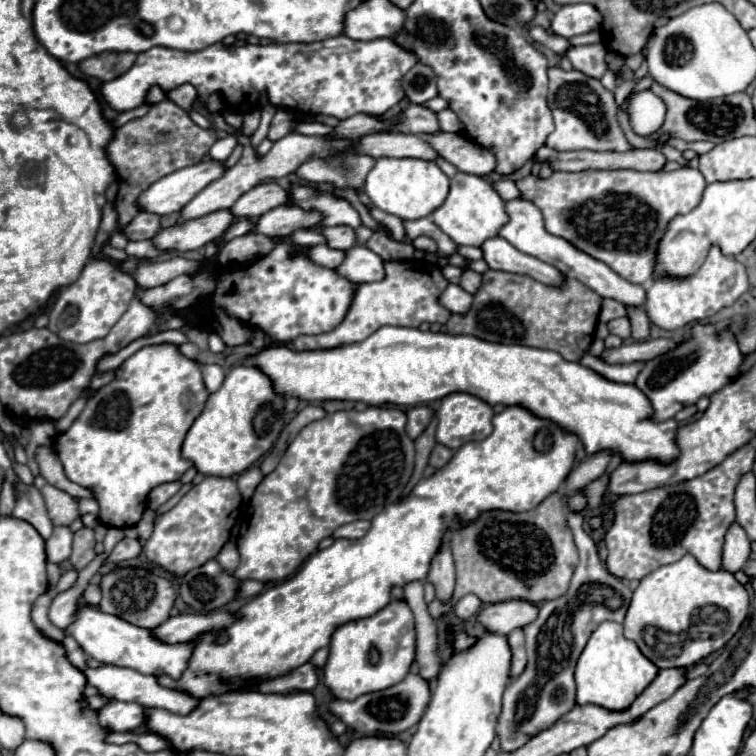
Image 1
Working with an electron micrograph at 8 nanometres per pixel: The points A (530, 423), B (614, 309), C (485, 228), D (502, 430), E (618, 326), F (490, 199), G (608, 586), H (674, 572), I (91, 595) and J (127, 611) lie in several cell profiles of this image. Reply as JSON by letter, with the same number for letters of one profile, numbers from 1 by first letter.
{"A":1,"B":2,"C":3,"D":1,"E":4,"F":3,"G":5,"H":6,"I":7,"J":8}

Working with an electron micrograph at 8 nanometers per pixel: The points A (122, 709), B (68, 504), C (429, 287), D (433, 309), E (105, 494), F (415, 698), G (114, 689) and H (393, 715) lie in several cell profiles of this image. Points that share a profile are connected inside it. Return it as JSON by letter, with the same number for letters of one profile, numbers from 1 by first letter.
{"A":1,"B":2,"C":3,"D":3,"E":4,"F":5,"G":6,"H":5}

